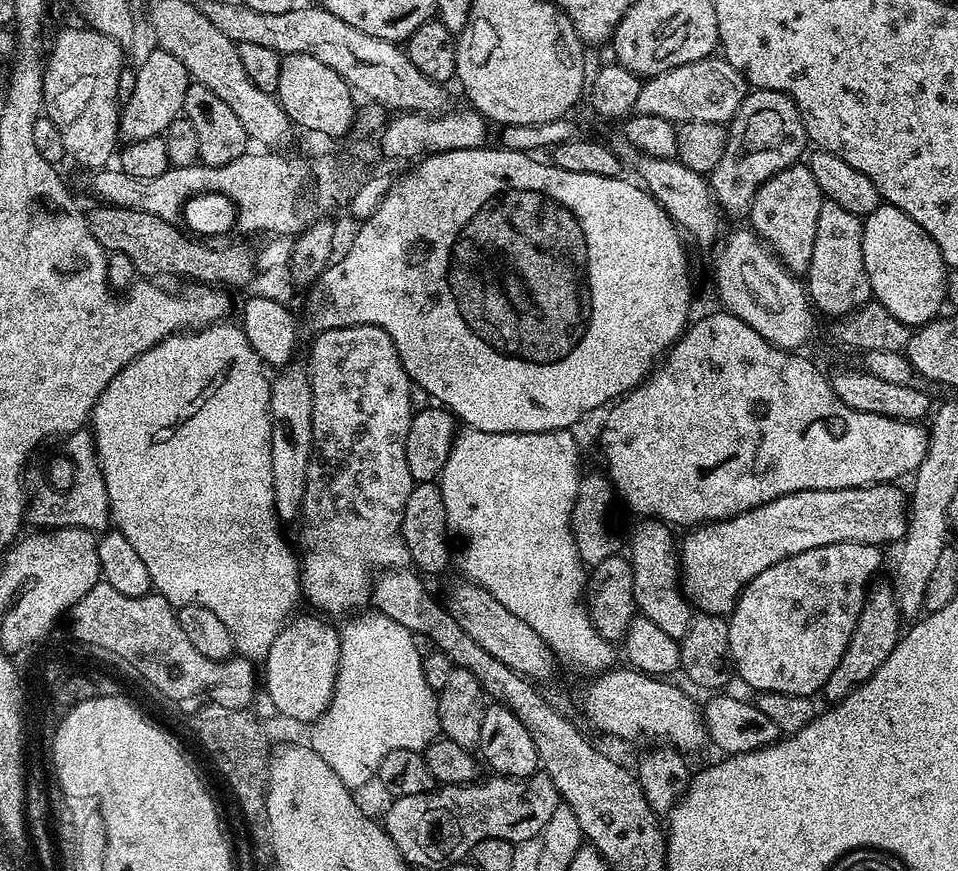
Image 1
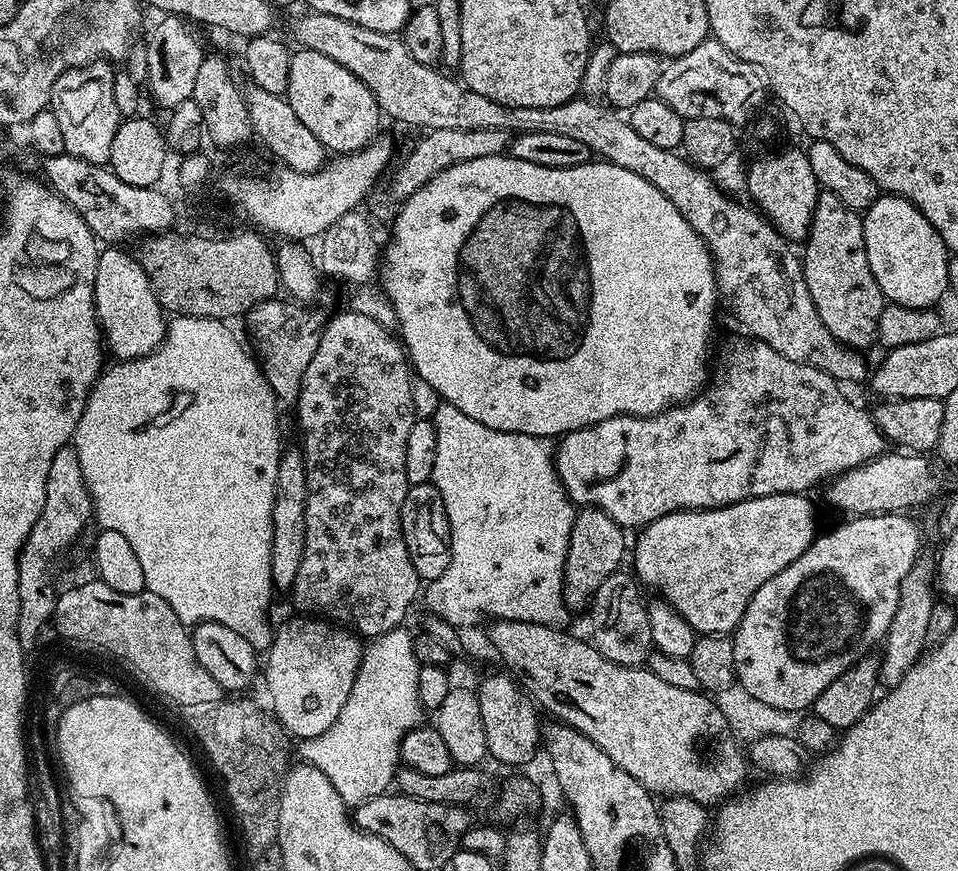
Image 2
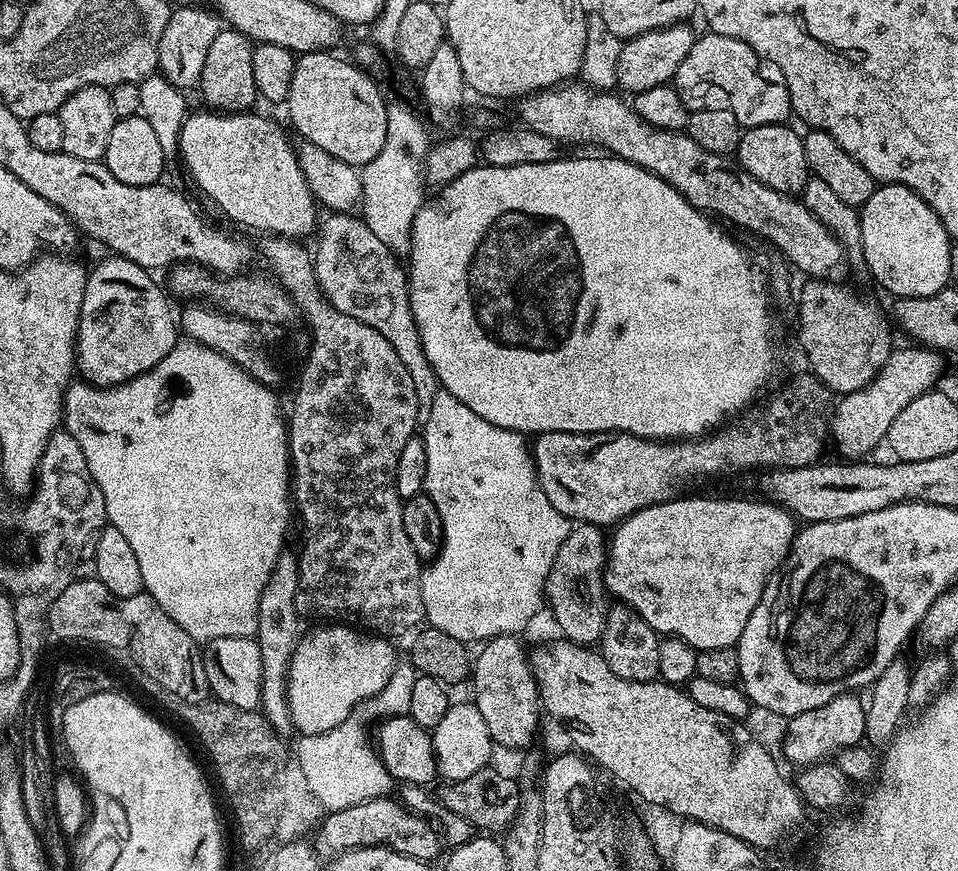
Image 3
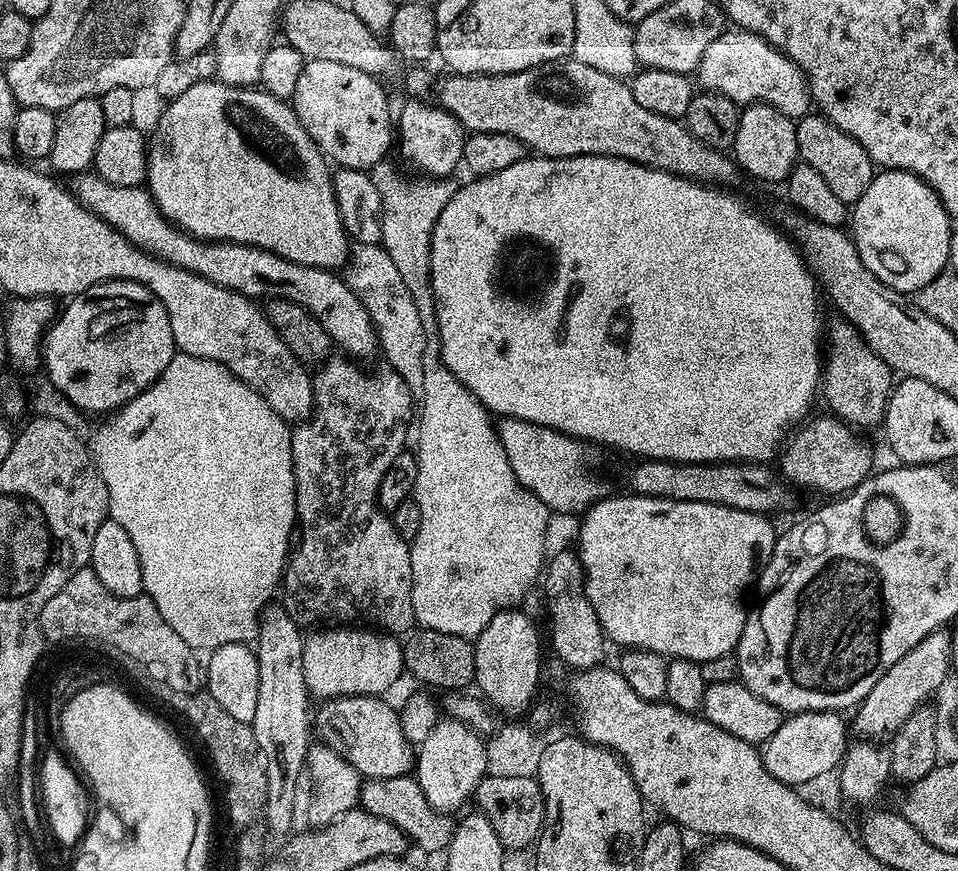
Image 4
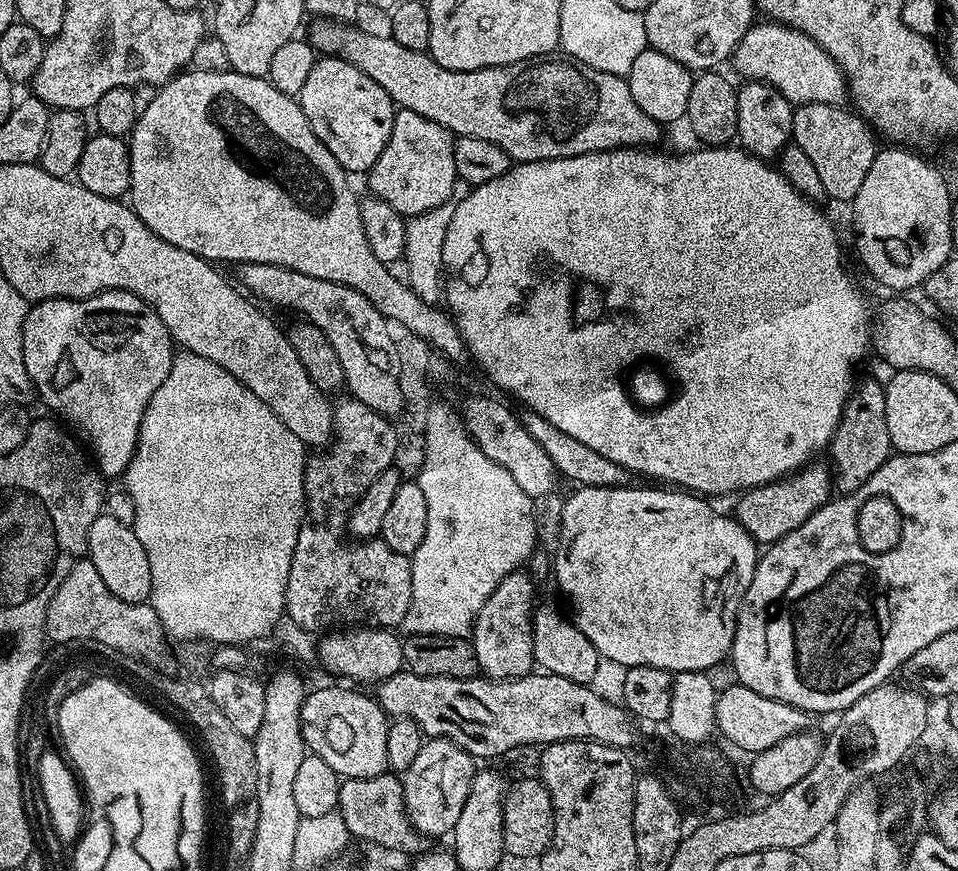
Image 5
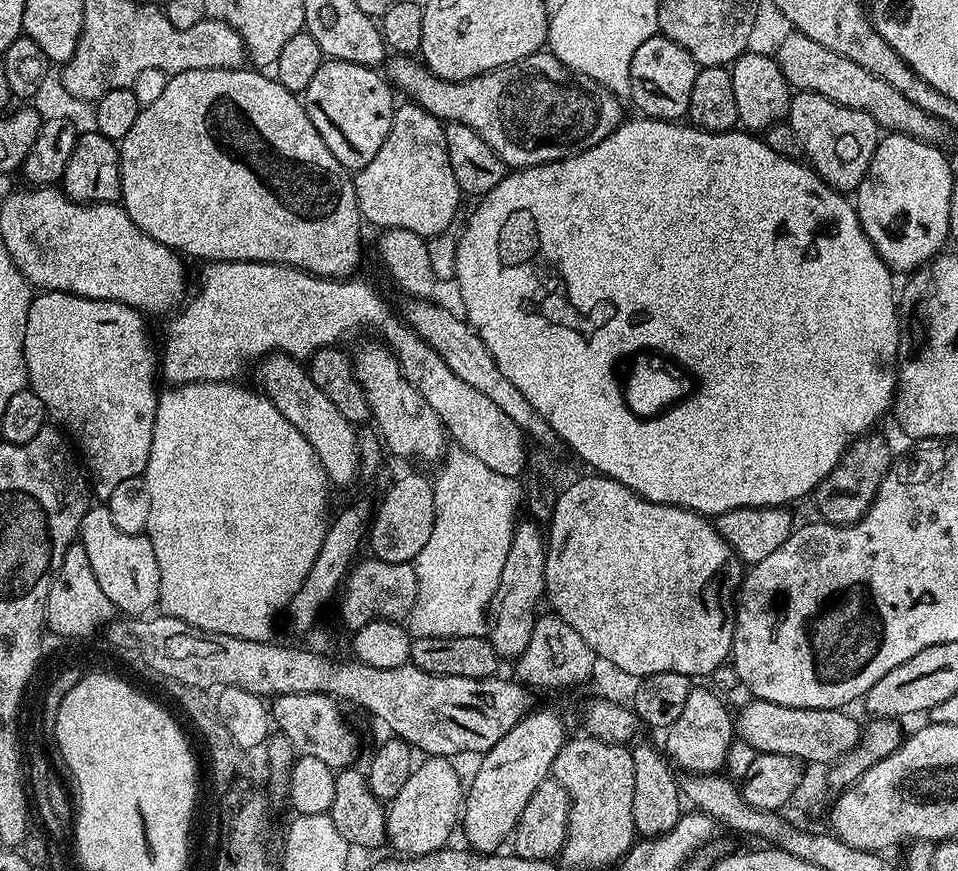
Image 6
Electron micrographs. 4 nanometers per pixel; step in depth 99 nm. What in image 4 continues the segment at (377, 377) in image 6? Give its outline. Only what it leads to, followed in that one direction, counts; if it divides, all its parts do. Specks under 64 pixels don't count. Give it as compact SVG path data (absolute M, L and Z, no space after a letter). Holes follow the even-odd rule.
M92 170L79 173L75 180L76 185L71 185L70 191L76 201L86 206L86 210L90 210L95 216L100 216L111 228L121 232L142 251L151 256L159 256L161 260L182 270L190 270L226 290L234 290L257 302L265 298L275 298L302 306L310 314L314 314L318 322L322 322L322 330L326 330L333 345L353 361L365 362L375 352L377 354L376 328L371 322L370 314L354 290L347 285L343 275L326 268L295 264L258 246L209 242L191 236L189 232L181 232L163 216L147 187L114 186Z

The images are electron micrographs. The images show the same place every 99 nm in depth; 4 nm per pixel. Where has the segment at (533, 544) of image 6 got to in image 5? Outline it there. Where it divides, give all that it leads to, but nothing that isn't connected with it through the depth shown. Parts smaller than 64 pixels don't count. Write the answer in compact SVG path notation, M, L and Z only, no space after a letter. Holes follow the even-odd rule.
M517 570L502 578L498 586L486 598L482 610L476 615L470 637L476 657L480 663L480 672L489 680L507 680L518 676L527 676L533 671L534 634L532 617L536 588L524 570Z

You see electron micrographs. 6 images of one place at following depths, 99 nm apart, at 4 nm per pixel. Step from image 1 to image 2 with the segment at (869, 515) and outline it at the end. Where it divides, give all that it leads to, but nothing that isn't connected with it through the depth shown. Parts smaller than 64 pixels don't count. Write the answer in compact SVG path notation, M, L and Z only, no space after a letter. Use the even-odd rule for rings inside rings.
M775 492L721 508L690 508L666 514L639 529L636 549L630 552L634 575L645 589L653 588L659 599L678 610L700 636L735 633L756 591L774 574L786 570L816 539L816 512L808 498L799 492Z

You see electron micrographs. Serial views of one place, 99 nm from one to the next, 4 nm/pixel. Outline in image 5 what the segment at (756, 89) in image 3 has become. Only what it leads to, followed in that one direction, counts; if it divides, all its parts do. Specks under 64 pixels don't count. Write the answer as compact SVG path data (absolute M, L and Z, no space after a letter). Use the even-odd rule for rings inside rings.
M775 22L748 28L732 55L732 63L746 80L761 80L779 90L793 106L841 105L847 99L847 80L836 62L812 38L796 28Z

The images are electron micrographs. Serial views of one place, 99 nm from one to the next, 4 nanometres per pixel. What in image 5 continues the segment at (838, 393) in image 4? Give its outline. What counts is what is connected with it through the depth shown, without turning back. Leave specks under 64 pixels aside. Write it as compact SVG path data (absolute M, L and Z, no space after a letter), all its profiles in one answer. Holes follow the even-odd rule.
M861 379L852 389L842 410L836 432L832 435L830 453L834 469L834 488L837 493L857 492L878 466L882 466L893 455L890 434L886 426L886 398L884 384L876 380ZM861 383L861 384L860 384Z

